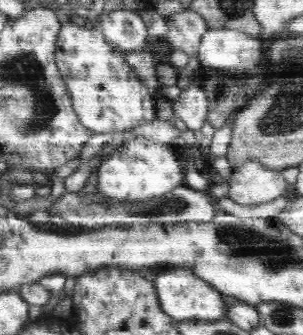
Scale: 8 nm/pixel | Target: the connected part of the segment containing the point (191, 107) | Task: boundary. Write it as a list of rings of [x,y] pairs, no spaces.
[[[202,84],[182,90],[173,102],[174,120],[188,132],[201,130],[207,121],[208,98]]]

